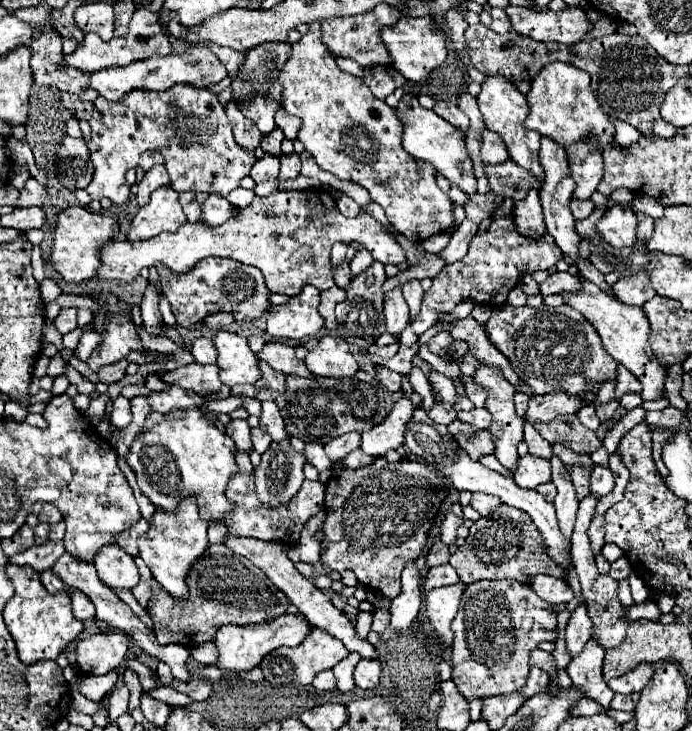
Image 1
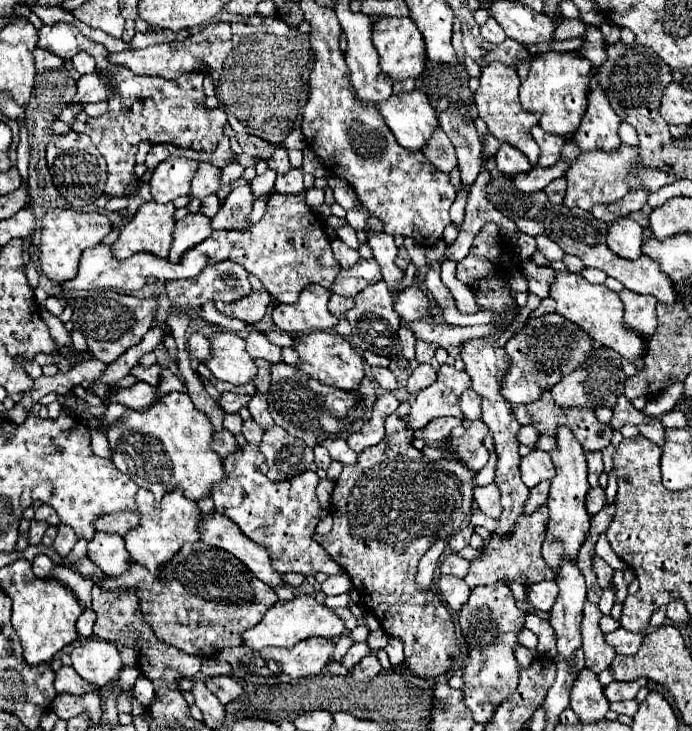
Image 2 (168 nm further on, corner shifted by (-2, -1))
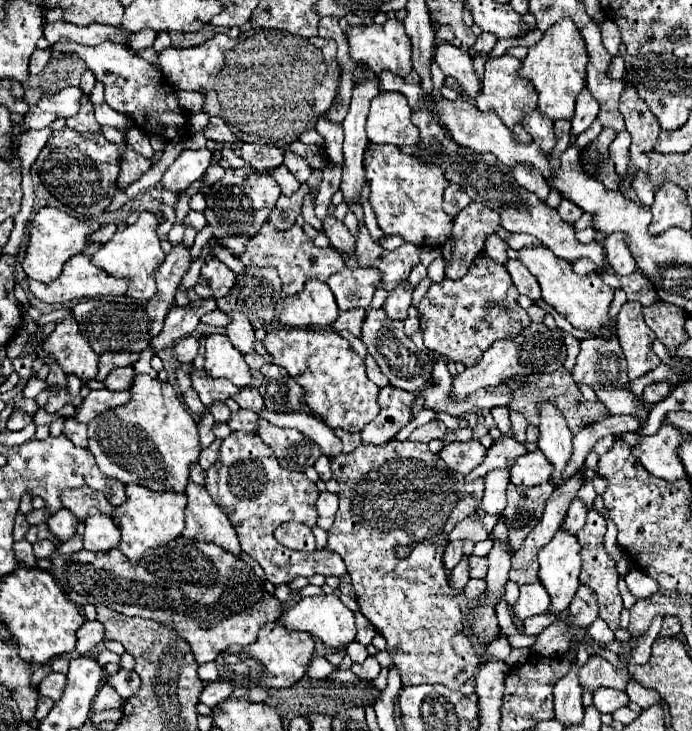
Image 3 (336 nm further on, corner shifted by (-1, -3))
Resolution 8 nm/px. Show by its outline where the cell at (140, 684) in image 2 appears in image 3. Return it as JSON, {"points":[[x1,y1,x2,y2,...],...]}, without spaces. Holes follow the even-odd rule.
{"points":[[120,670,116,676,108,676,106,680,116,688,116,692,124,700,128,700,140,688,140,678,136,676,136,672,128,672,128,670]]}

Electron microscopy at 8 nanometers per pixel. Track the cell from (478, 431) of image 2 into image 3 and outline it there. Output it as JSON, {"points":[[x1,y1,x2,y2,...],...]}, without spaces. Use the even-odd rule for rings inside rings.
{"points":[[470,438,468,442,450,442,446,444,438,454,450,468,454,468,460,474,472,472,482,460,486,458,486,448,480,444,480,440]]}

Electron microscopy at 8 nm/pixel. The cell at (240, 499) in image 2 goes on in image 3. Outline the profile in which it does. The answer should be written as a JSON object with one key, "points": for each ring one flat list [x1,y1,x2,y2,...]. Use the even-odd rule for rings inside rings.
{"points":[[232,432,222,442,218,462,206,470,204,488,234,524,242,550,264,568,266,578,274,586,292,582,298,576,310,578,314,574,322,574,340,578,342,574,346,574,344,560,334,552,298,552,276,542,274,530,284,522,302,522,306,526,316,526,316,498,320,492,304,472,284,470,258,434]]}

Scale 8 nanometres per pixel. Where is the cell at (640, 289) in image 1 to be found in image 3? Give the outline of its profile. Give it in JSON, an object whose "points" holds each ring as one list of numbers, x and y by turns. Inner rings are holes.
{"points":[[624,302,616,320,616,332,628,362,630,380,644,376,660,364,660,358,652,350,652,342,656,340,656,336,646,326,640,304]]}

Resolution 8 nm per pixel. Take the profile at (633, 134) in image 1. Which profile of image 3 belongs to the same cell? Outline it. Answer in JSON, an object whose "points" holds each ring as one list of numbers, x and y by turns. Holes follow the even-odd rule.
{"points":[[626,130,616,134,614,142,610,144,610,158,616,164,616,172,618,172,620,180,622,180,622,176,626,174,628,158,630,158,630,134]]}

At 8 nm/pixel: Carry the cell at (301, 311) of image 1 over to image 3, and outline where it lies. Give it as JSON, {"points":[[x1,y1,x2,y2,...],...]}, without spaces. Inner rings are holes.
{"points":[[310,280,304,290,284,300,280,324,284,328,326,328,338,318,338,306,328,284]]}

